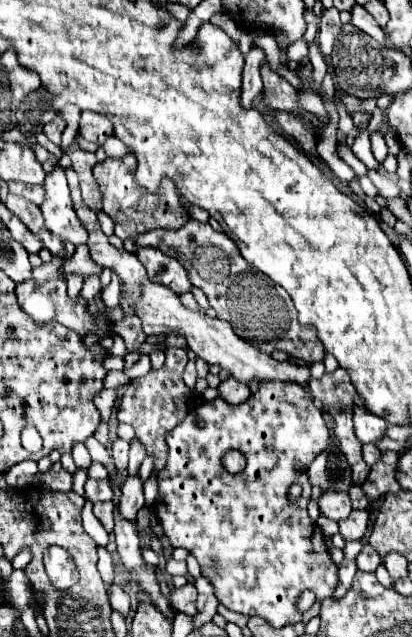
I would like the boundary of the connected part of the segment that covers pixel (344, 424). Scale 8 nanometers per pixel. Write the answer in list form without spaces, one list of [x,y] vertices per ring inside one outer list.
[[[336,369],[334,373],[326,373],[322,379],[312,379],[310,381],[310,393],[314,397],[314,401],[320,403],[322,411],[328,413],[330,417],[334,417],[334,435],[340,439],[340,451],[348,457],[348,463],[352,467],[352,479],[356,483],[364,483],[368,473],[370,473],[370,467],[364,463],[362,459],[362,443],[356,441],[356,435],[354,435],[354,427],[352,427],[352,409],[354,409],[354,397],[358,395],[356,393],[356,387],[352,385],[348,373],[344,373],[344,369]]]

